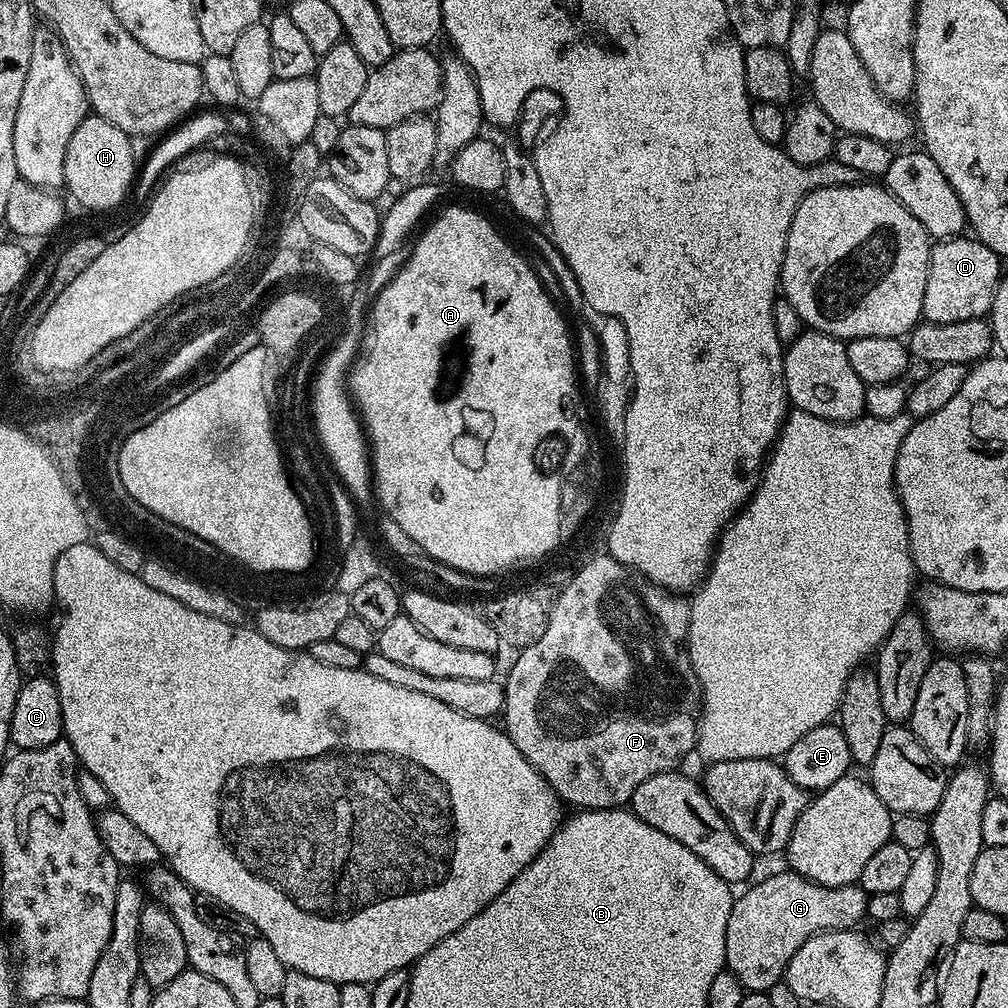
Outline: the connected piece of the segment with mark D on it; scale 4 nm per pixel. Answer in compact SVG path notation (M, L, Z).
M961 234L937 239L928 253L923 319L930 324L949 324L987 317L996 283L1002 275L1000 264L1001 257L990 250L990 246L971 235Z

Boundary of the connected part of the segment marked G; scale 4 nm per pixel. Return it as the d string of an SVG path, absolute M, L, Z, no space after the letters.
M783 870L757 882L753 888L745 887L744 893L737 895L732 902L730 922L726 922L726 958L727 971L733 972L742 982L745 990L750 992L767 992L774 982L783 980L784 971L788 969L790 958L798 954L798 946L823 932L846 932L857 927L856 924L868 915L869 893L859 883L846 886L822 886L810 882L796 872Z

